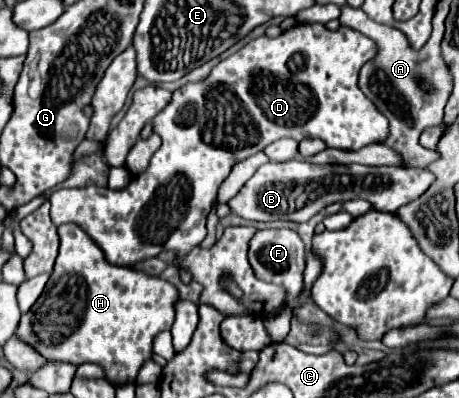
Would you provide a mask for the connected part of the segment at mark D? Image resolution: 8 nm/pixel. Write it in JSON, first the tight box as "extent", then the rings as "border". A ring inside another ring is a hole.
{"extent":[50,22,388,266],"border":[[[318,22],[296,24],[278,38],[262,36],[250,40],[236,54],[218,62],[208,78],[186,84],[174,92],[170,104],[152,120],[154,132],[162,138],[162,146],[142,174],[134,176],[123,190],[94,185],[54,190],[50,194],[52,222],[57,227],[68,222],[80,224],[102,248],[110,264],[132,266],[158,256],[162,250],[172,250],[178,258],[184,258],[184,254],[204,240],[206,216],[216,200],[216,190],[236,162],[264,150],[280,138],[292,138],[296,142],[320,138],[330,148],[342,150],[360,150],[362,146],[378,144],[388,138],[388,120],[358,88],[360,66],[374,58],[374,54],[376,44],[358,30],[348,26],[328,30]]]}

